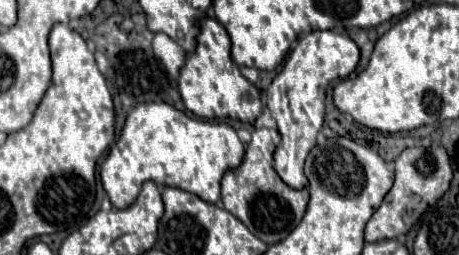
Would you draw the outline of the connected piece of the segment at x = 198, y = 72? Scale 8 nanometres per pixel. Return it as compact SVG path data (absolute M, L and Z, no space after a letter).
M203 17L199 21L199 35L197 35L197 49L191 55L185 55L185 65L179 69L179 81L177 81L181 99L189 111L193 111L201 119L239 119L245 123L255 123L255 119L261 113L261 95L253 83L249 83L241 73L239 67L231 59L231 41L227 37L227 31L223 25L211 17Z

